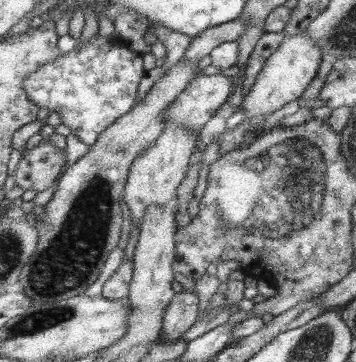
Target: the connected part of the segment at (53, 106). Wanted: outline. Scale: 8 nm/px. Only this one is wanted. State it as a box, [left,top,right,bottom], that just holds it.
[25,30,144,146]

